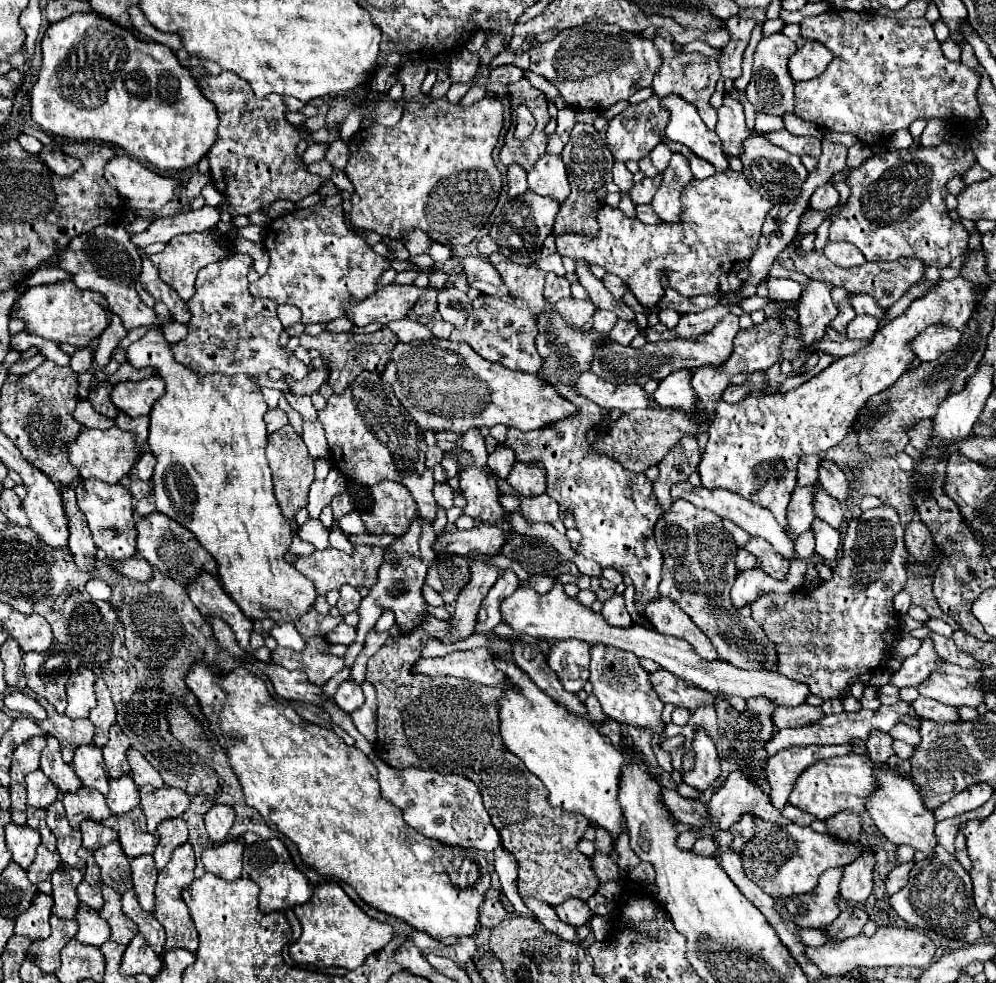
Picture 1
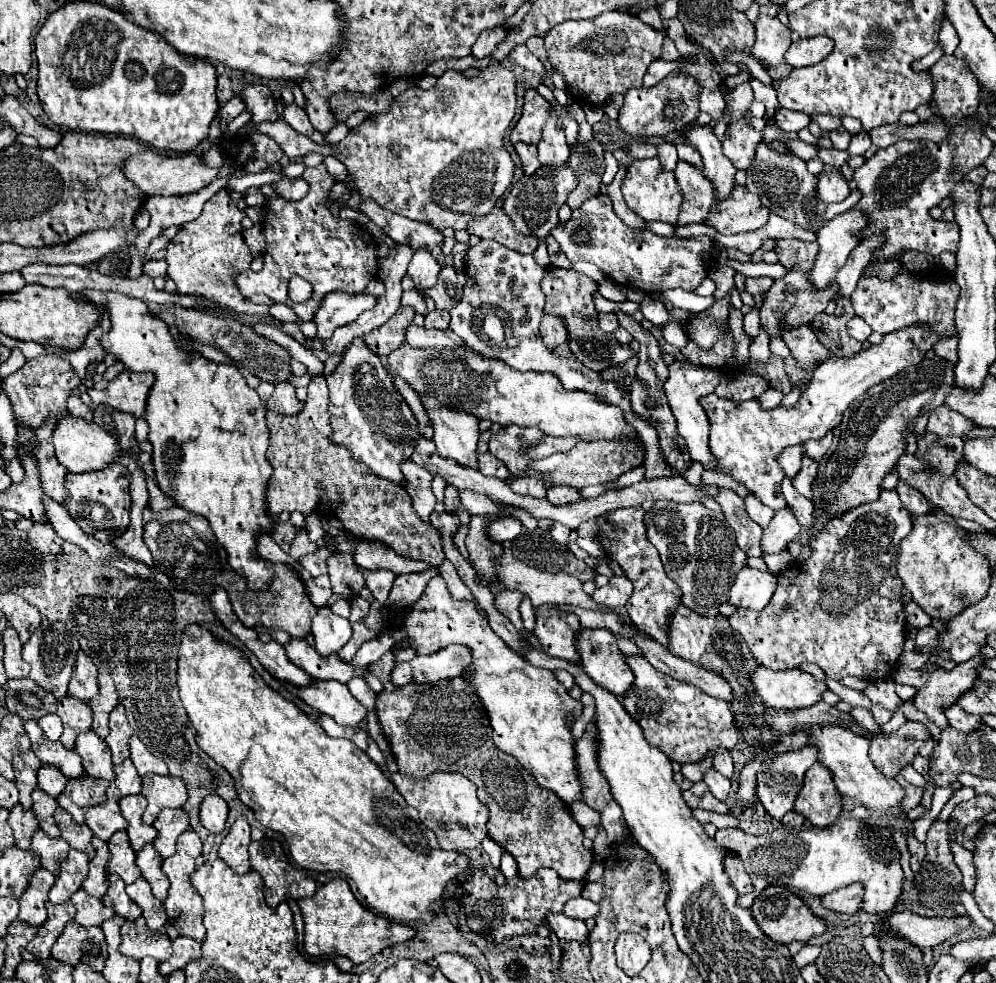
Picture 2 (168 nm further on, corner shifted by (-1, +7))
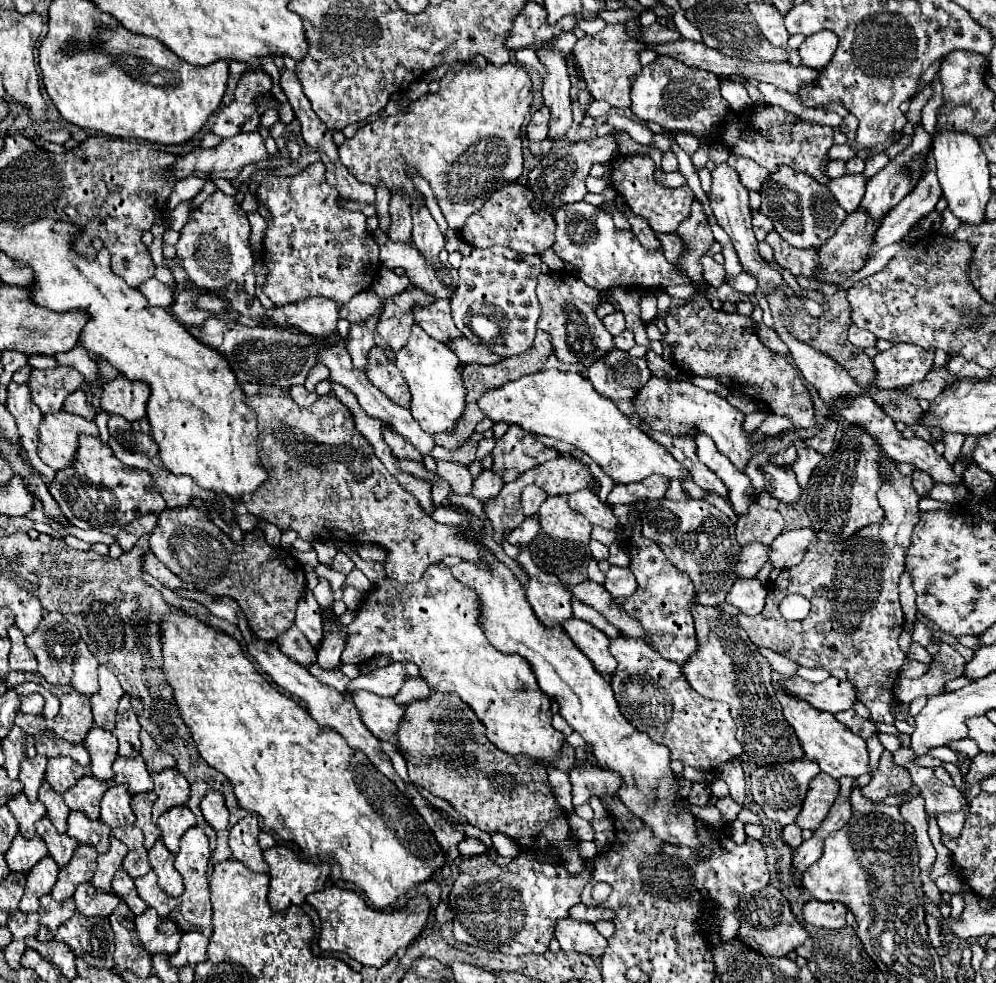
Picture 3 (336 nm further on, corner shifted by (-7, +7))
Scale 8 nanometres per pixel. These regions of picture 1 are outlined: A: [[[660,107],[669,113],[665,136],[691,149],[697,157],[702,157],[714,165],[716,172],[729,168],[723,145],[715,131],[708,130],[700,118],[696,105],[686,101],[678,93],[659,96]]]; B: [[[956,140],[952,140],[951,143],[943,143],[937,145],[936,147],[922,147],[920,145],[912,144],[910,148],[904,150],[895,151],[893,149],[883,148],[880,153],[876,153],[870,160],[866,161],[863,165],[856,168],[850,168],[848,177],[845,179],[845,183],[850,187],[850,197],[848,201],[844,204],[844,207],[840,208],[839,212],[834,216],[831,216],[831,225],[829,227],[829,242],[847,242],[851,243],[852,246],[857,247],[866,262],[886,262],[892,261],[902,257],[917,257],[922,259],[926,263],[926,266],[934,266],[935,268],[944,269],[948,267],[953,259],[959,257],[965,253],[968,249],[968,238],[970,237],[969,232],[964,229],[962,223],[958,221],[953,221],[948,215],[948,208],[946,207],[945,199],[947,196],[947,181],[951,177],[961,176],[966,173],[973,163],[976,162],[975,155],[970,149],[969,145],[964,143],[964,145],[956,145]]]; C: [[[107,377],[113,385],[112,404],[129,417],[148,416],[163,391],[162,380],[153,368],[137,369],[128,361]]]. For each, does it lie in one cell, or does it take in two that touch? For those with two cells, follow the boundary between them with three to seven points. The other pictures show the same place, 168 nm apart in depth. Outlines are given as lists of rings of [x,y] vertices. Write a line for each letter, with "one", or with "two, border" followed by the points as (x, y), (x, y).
A: one
B: one
C: two, border (155, 374), (138, 380), (121, 380), (113, 386)

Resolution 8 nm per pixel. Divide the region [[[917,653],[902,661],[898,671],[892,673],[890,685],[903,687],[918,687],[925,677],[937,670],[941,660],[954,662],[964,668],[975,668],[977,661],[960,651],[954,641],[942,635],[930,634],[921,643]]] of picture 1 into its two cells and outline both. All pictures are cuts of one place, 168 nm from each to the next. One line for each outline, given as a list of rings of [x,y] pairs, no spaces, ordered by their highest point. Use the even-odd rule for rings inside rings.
[[[930,634],[927,638],[932,641],[934,650],[936,654],[939,654],[941,660],[954,662],[964,668],[975,668],[977,666],[977,661],[964,654],[964,651],[960,651],[952,639],[938,634]]]
[[[924,639],[917,653],[902,661],[898,671],[892,673],[890,685],[902,689],[903,687],[918,687],[925,677],[937,670],[941,657],[936,654],[932,641]]]

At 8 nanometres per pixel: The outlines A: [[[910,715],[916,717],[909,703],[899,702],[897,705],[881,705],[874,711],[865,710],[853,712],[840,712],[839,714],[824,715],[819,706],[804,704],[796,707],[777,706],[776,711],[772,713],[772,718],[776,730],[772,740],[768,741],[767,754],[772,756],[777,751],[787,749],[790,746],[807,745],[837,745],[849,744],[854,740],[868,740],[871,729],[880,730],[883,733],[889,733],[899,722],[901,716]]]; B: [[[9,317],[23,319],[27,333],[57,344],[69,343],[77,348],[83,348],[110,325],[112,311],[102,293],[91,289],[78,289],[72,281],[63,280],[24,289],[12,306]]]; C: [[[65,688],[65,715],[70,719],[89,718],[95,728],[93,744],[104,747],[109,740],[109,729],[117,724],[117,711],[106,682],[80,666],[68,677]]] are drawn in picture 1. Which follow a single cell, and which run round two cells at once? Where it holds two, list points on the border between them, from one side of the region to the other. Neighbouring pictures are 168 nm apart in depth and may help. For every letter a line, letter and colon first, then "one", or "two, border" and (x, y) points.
A: two, border (824, 715), (817, 722), (776, 730)
B: one
C: two, border (97, 678), (94, 681), (96, 703), (89, 711), (89, 717)

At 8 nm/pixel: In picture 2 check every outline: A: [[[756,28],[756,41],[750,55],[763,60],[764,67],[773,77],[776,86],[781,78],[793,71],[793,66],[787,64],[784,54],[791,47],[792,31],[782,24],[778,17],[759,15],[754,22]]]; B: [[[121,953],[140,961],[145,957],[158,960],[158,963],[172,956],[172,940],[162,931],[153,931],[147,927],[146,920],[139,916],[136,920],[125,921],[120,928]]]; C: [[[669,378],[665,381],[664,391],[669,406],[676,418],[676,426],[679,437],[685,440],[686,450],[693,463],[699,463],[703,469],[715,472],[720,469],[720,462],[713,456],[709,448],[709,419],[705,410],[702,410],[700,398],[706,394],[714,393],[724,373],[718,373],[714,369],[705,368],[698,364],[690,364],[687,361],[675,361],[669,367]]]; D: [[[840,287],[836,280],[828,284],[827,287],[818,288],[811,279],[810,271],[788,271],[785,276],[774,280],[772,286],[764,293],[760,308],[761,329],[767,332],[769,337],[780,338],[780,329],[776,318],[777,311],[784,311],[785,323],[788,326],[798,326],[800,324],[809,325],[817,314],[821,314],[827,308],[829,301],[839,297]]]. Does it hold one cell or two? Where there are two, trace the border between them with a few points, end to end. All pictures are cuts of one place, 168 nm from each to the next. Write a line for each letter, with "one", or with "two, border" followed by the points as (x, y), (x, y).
A: one
B: one
C: one
D: one

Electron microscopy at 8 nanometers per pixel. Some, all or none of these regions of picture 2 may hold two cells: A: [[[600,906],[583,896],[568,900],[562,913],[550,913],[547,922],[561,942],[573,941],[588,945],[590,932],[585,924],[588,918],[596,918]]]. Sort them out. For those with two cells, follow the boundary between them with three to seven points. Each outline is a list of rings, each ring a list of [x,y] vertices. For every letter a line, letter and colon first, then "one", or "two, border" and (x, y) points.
A: two, border (561, 913), (573, 917), (584, 921)

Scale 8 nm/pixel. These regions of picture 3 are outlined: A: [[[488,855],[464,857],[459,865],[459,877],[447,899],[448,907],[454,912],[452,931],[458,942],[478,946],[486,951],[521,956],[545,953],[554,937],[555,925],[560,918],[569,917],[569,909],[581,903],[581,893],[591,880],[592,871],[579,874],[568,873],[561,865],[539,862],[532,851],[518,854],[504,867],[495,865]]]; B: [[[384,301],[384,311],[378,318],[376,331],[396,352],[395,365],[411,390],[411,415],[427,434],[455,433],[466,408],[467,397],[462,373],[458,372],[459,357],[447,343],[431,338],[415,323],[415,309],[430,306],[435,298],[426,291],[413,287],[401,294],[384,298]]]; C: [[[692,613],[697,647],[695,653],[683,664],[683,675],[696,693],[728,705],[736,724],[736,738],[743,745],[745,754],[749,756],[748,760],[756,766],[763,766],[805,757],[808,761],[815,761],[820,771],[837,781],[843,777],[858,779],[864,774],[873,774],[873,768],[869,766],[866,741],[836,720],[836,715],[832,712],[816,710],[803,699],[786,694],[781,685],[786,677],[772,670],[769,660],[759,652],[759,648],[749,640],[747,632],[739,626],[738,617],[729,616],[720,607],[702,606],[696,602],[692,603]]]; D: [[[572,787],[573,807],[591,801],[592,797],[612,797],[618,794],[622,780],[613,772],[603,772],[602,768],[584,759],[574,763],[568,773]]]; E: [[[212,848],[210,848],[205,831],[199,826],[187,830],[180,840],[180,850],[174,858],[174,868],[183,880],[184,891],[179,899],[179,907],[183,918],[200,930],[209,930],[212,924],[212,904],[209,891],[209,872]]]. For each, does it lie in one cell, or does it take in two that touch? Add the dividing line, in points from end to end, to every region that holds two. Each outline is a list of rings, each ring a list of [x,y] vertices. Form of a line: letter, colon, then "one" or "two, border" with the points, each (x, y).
A: one
B: two, border (415, 324), (411, 327), (406, 343), (396, 353)
C: two, border (772, 670), (771, 682), (782, 715), (794, 732), (804, 756)
D: one
E: one

